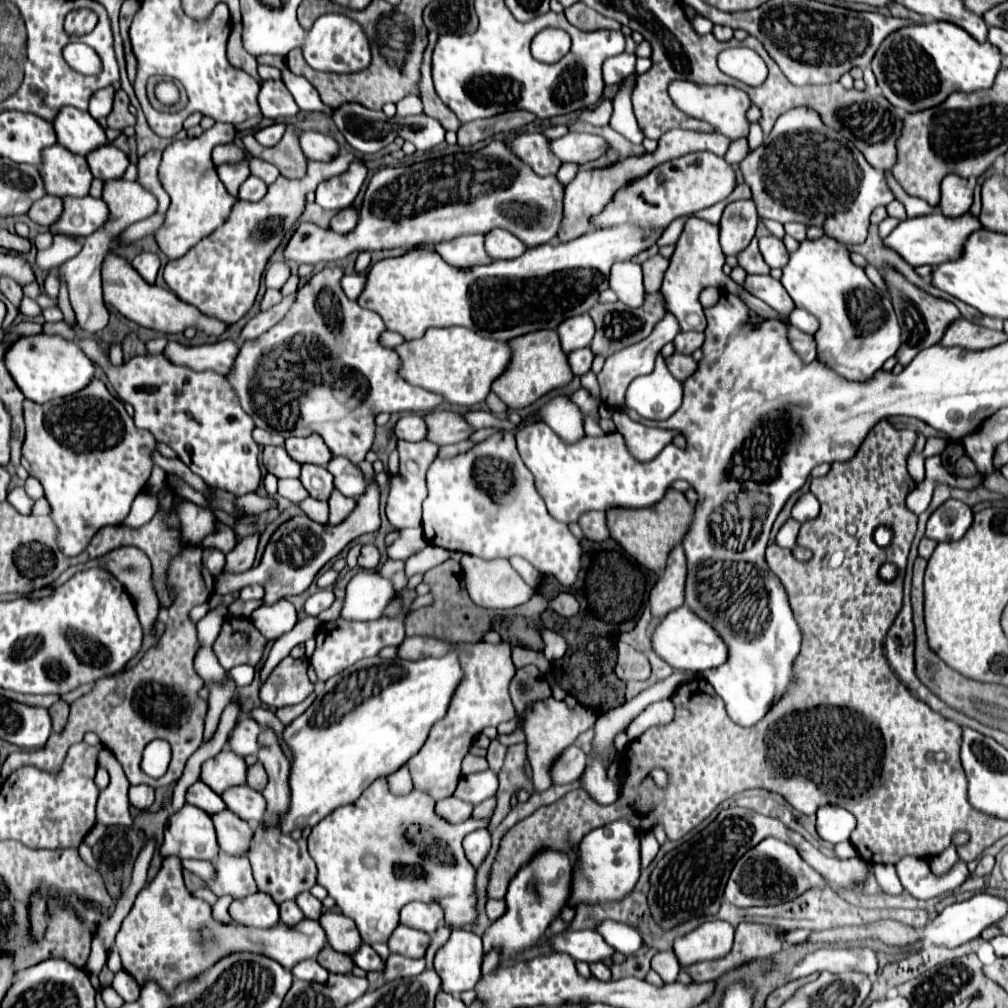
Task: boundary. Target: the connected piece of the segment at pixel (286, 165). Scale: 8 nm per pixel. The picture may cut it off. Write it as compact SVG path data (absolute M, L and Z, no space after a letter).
M288 127L286 135L282 137L282 141L274 147L262 147L252 133L246 133L242 137L242 143L246 147L246 151L258 159L264 159L272 165L276 165L280 169L280 173L284 177L292 177L292 179L300 179L306 173L306 163L308 159L304 157L300 145L298 145L298 135L292 133L292 127Z

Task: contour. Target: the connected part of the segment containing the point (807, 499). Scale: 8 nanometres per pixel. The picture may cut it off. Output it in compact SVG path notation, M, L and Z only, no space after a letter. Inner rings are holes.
M802 493L800 499L796 501L796 505L792 507L792 517L800 523L814 519L818 513L820 513L820 505L818 505L818 499L812 493Z

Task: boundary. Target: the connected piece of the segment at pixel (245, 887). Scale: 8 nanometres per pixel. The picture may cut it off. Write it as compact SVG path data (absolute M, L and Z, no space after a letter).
M220 853L216 861L216 879L206 883L216 895L232 895L234 899L242 899L250 893L256 893L258 887L254 883L248 857L228 857Z

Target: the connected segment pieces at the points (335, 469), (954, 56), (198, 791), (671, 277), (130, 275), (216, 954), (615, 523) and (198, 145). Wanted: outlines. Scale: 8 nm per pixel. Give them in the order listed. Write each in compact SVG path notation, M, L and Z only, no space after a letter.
M334 457L328 463L328 471L334 475L334 487L346 497L358 497L366 489L366 481L356 465L352 465L346 457Z
M932 21L922 25L908 25L890 33L872 59L882 95L896 107L914 113L940 105L954 91L986 89L994 83L1002 67L1000 51L984 41L978 43L962 27L948 21Z
M196 781L192 787L188 787L186 791L186 803L196 805L200 809L204 809L206 813L218 813L222 809L226 809L224 801L220 795L216 795L206 783Z
M688 217L686 223L684 223L684 229L682 229L678 241L676 241L676 249L670 257L670 267L666 269L664 283L662 283L666 309L678 317L680 331L704 331L706 317L704 317L702 305L698 301L698 295L708 285L716 285L721 290L738 295L748 308L760 317L778 319L786 326L790 325L788 318L782 318L778 312L762 300L749 294L740 285L732 281L730 276L724 275L722 265L724 265L724 253L722 253L720 243L718 243L718 225L708 223L704 219L698 219L698 217Z
M110 253L104 259L104 263L102 263L102 285L104 285L104 301L106 303L114 305L124 317L136 321L142 327L154 329L158 333L176 335L176 333L184 333L188 327L194 327L196 331L202 331L206 335L220 337L228 329L228 323L224 323L216 317L208 317L206 313L200 313L194 305L184 303L172 291L162 289L158 285L148 285L136 273L136 269L132 269L132 265L126 259L118 257L118 255Z
M166 857L154 881L136 895L136 901L122 921L114 941L124 971L130 973L140 987L148 981L160 983L164 993L172 993L178 983L198 977L198 973L206 971L228 953L258 953L278 961L284 969L292 969L296 963L316 957L324 945L326 933L320 923L312 919L304 919L294 927L280 923L272 929L248 929L234 921L222 923L214 919L210 903L194 897L184 887L178 857Z
M668 489L660 503L650 505L650 509L610 509L606 513L606 525L610 535L624 547L630 557L634 557L642 567L654 573L662 573L670 549L680 543L684 533L688 531L692 511L692 505L680 491Z
M216 123L212 129L204 131L196 139L174 141L164 149L162 165L158 169L160 183L164 191L170 195L170 207L164 219L164 225L156 231L156 243L160 251L168 259L180 259L188 253L200 239L208 237L216 227L220 227L228 215L236 199L226 191L224 183L216 173L216 165L212 163L212 149L220 143L230 143L236 137L234 125Z

